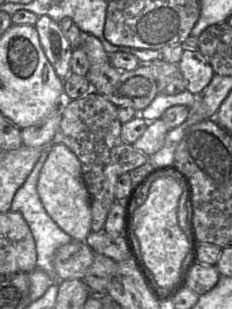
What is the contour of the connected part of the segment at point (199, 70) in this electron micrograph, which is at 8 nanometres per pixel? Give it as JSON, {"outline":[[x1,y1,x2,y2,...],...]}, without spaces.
{"outline":[[184,49,178,66,186,81,186,90,197,96,202,94,215,75,199,49]]}

